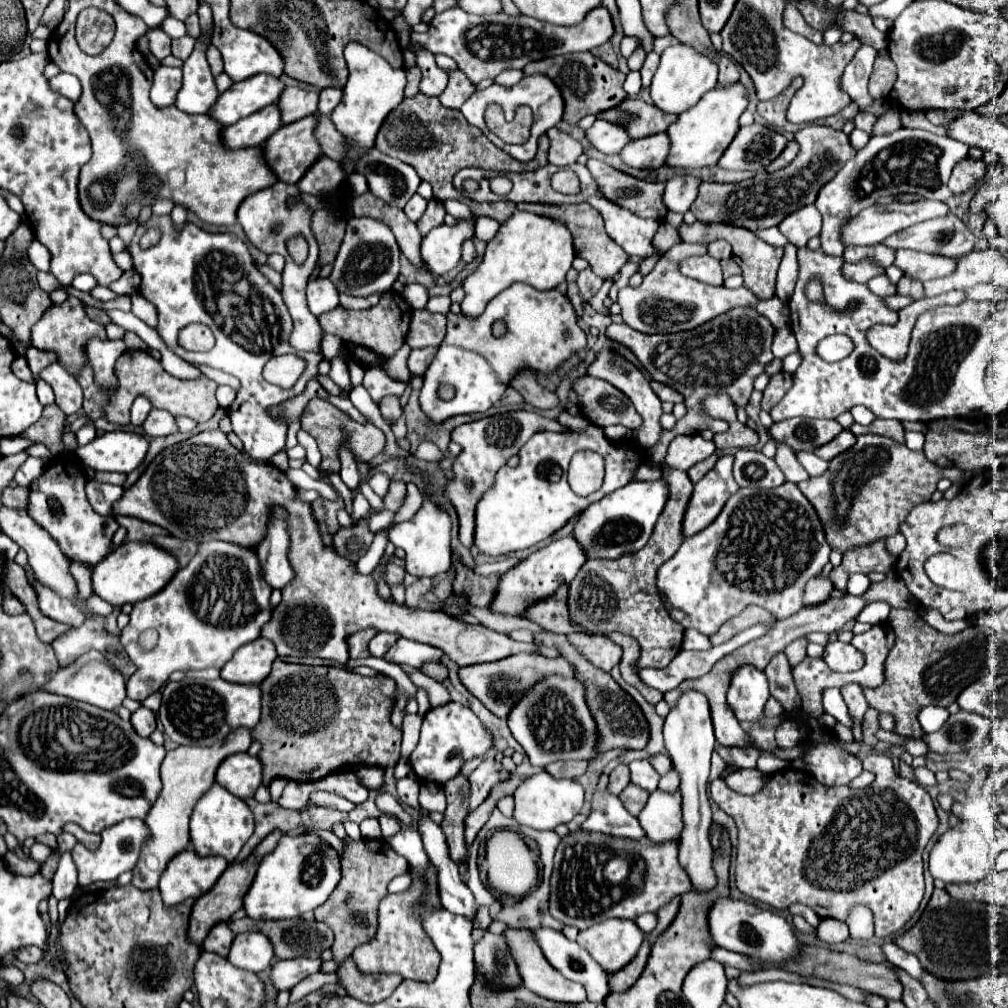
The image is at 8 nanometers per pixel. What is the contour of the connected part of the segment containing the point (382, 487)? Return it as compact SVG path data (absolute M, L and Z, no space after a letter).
M373 466L373 470L375 470L375 474L371 476L369 484L371 484L371 488L373 488L379 496L385 496L385 492L387 492L387 486L389 486L391 478L389 478L385 472L379 472L379 468L377 468L377 466Z

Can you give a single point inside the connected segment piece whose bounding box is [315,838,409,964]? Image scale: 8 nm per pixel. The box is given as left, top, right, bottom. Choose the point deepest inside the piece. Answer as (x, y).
(367, 866)

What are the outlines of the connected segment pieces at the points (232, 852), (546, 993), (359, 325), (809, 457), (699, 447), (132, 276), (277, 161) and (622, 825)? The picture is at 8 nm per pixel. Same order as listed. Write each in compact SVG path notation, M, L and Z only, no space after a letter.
M219 784L211 786L211 790L197 802L191 814L191 846L199 856L219 854L227 858L227 862L231 864L239 854L239 850L243 848L243 844L247 842L247 838L251 838L251 834L253 834L251 810L243 800L229 794Z
M505 930L503 932L505 942L507 942L507 950L511 950L511 958L515 958L515 966L519 966L519 976L523 978L523 986L531 992L535 992L537 996L543 996L547 1000L555 1000L555 1002L583 1002L585 990L581 984L571 982L567 978L563 978L563 974L559 974L543 956L543 952L539 950L539 944L535 944L535 934L531 930Z
M385 292L381 294L381 300L377 306L369 308L369 310L345 310L341 306L337 306L335 310L319 316L319 324L323 326L325 332L339 336L345 342L353 342L357 346L365 346L369 350L375 350L375 354L381 354L385 358L395 356L395 352L405 344L405 336L407 336L407 328L411 322L411 306L405 302L405 298L397 292Z
M807 452L797 454L797 460L809 472L809 476L820 476L827 470L827 462L821 460L821 458L817 458L813 452L811 454L807 454Z
M679 434L673 438L667 450L665 464L679 470L689 470L693 464L711 456L713 450L715 450L715 444L705 442L699 434Z
M131 268L131 270L123 272L123 276L117 282L113 282L109 288L117 294L133 294L133 292L139 290L139 282L141 282L139 274Z
M307 116L281 126L263 144L265 162L279 180L297 184L307 168L323 154L313 136L313 128L315 116Z
M602 774L599 778L599 786L593 796L593 808L589 818L581 824L581 830L587 832L603 832L611 836L623 836L623 838L645 838L645 830L641 828L639 820L631 816L621 800L607 792L609 776Z

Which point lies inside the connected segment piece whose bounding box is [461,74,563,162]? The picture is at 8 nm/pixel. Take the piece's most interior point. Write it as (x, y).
(538, 92)

